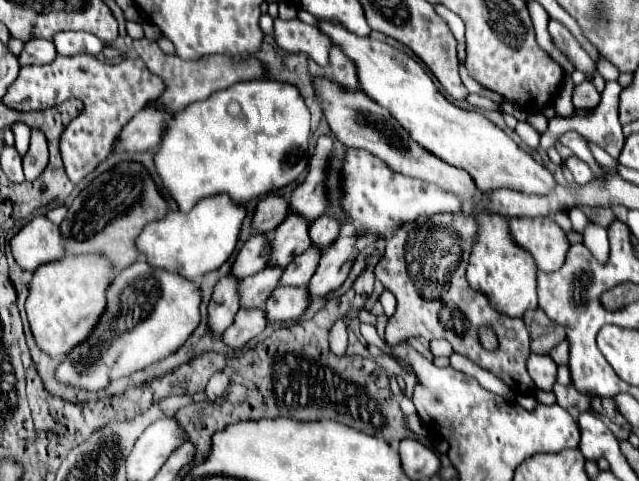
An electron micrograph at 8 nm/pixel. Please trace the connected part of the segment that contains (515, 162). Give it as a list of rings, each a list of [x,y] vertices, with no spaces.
[[[320,21],[320,29],[332,37],[334,45],[340,45],[344,53],[354,59],[362,91],[376,103],[384,105],[400,121],[400,125],[412,133],[412,139],[424,145],[424,149],[430,149],[450,165],[468,171],[478,189],[514,189],[520,193],[548,195],[548,191],[558,185],[554,175],[528,151],[520,149],[498,125],[478,111],[464,111],[452,105],[438,91],[424,67],[404,51],[370,37],[358,37],[328,21]]]

